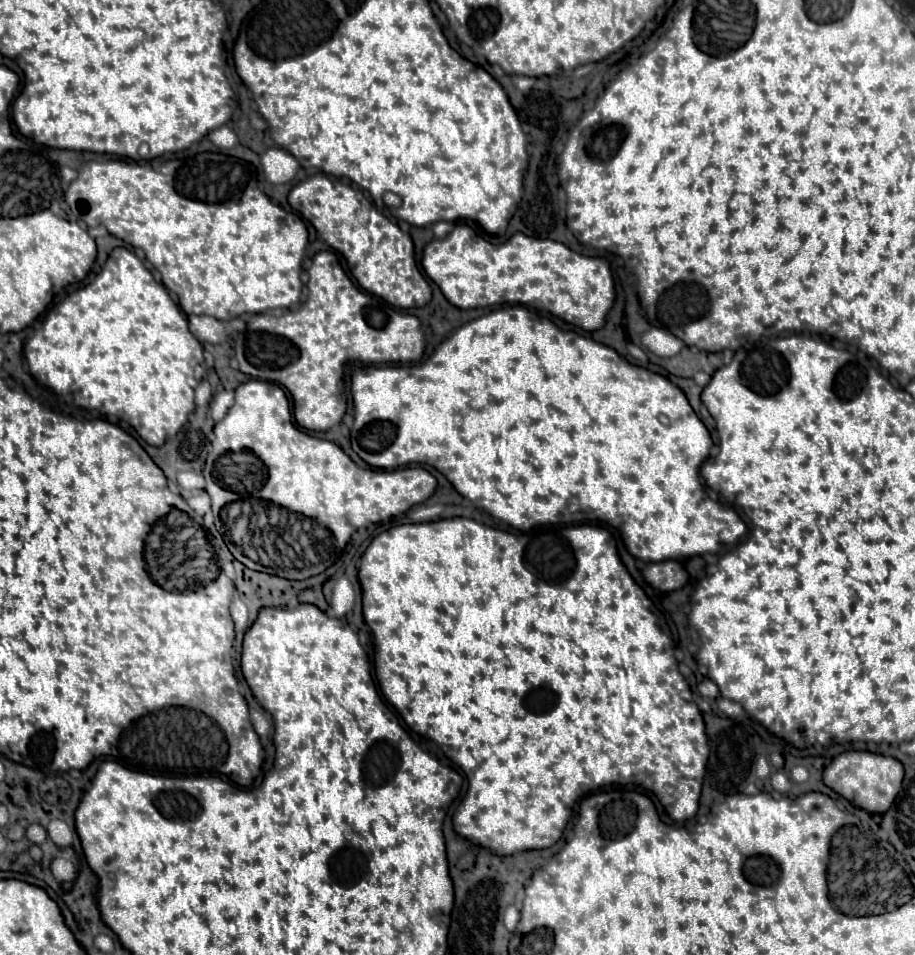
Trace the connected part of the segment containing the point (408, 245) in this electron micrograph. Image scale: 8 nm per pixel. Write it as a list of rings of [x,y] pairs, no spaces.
[[[317,173],[291,189],[289,205],[345,257],[353,277],[367,293],[383,297],[399,309],[415,309],[431,301],[431,287],[417,269],[411,237],[379,213],[361,189]]]

